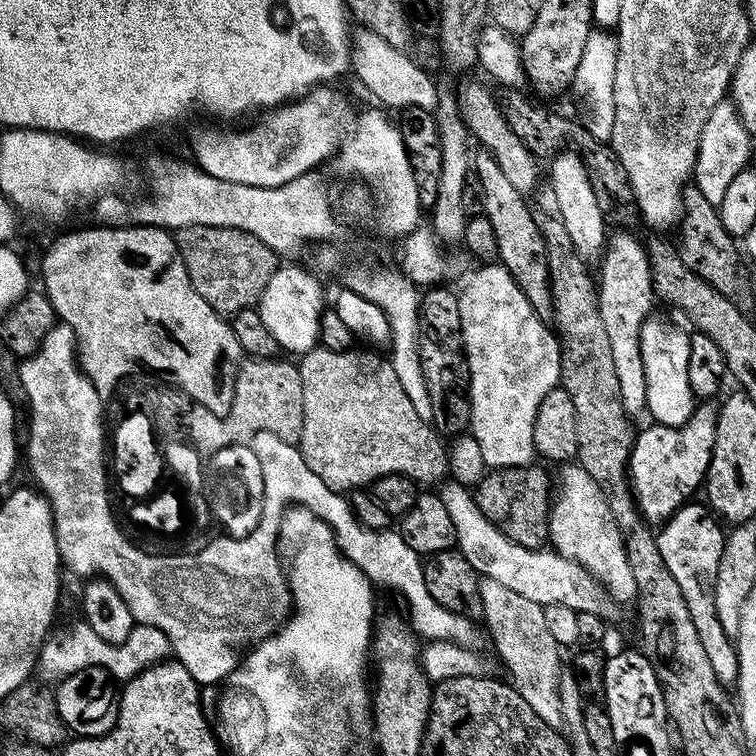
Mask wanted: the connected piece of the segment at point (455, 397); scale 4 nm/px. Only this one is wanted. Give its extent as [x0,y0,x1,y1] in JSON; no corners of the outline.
[419,287,472,438]

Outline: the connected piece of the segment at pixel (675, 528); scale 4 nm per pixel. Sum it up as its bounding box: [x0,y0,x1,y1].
[656,503,738,686]

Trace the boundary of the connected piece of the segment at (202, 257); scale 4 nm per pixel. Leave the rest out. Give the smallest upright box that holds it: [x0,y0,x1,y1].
[175,224,278,318]

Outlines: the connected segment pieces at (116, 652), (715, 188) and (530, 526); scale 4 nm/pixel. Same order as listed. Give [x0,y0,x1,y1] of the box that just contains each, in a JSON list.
[[39,622,170,682],[692,102,753,206],[474,466,549,550]]

